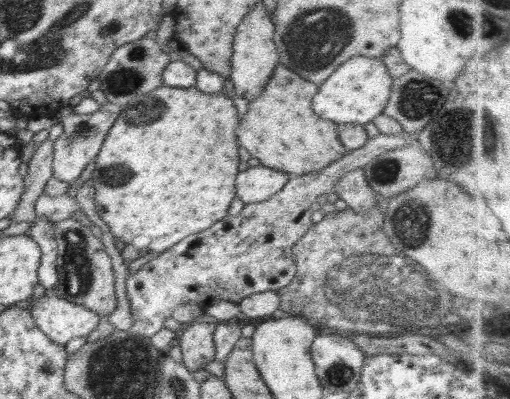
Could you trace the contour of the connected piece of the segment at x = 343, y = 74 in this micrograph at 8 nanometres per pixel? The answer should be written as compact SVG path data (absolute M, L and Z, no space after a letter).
M350 58L339 65L312 98L312 110L317 117L336 124L364 125L383 114L391 94L392 76L381 58Z

